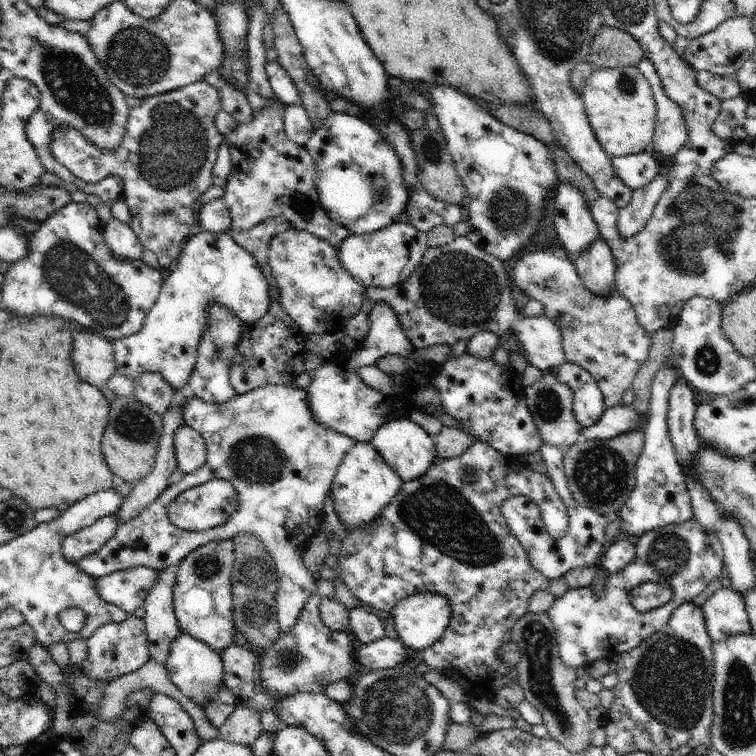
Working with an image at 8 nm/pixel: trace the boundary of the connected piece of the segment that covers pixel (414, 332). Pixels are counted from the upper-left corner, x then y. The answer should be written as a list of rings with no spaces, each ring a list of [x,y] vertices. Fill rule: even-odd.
[[[458,237],[446,246],[428,247],[422,262],[408,280],[389,289],[368,287],[365,290],[360,310],[357,310],[357,313],[348,322],[344,322],[342,330],[357,342],[362,342],[369,331],[371,308],[376,303],[388,303],[396,311],[404,334],[412,343],[413,350],[418,348],[426,350],[426,348],[444,346],[444,344],[452,347],[460,340],[470,340],[479,332],[491,332],[498,335],[499,338],[506,334],[513,334],[529,355],[528,362],[531,365],[537,366],[542,372],[552,372],[552,369],[560,368],[567,360],[563,349],[563,336],[559,327],[552,320],[552,315],[548,313],[539,317],[525,315],[516,306],[510,286],[512,286],[512,280],[508,280],[504,262],[500,262],[494,255],[472,244],[468,237]]]

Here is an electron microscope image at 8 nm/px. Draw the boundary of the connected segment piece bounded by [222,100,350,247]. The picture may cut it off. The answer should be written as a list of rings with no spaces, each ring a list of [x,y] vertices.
[[[278,100],[275,104],[268,104],[267,109],[262,113],[254,114],[251,121],[240,124],[226,135],[231,152],[232,170],[227,178],[223,199],[226,201],[231,212],[232,222],[230,230],[236,233],[243,233],[252,230],[261,222],[277,216],[284,217],[291,226],[298,230],[308,231],[318,238],[323,238],[335,247],[350,236],[349,230],[341,224],[336,224],[327,211],[320,204],[316,190],[315,174],[316,165],[314,159],[308,154],[305,146],[292,142],[284,132],[283,116],[284,105]]]

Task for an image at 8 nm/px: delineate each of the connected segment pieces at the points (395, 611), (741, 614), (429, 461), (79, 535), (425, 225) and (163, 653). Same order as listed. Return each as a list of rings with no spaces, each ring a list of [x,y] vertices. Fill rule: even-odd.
[[[418,593],[403,598],[392,610],[389,610],[394,622],[394,628],[399,639],[416,652],[432,646],[440,640],[450,624],[452,604],[447,598],[430,593]]]
[[[734,589],[717,590],[701,606],[708,636],[714,643],[738,635],[752,635],[753,630],[741,594]]]
[[[406,415],[380,426],[370,443],[404,483],[422,478],[439,459],[434,437],[428,435],[419,424],[408,419]]]
[[[117,513],[107,514],[92,526],[66,537],[61,548],[64,558],[77,565],[84,557],[97,553],[116,534],[119,523]]]
[[[418,191],[410,196],[403,219],[419,231],[427,233],[438,225],[453,227],[460,222],[462,220],[460,207],[435,199],[426,191]]]
[[[172,565],[161,571],[158,582],[142,606],[146,611],[143,621],[147,630],[149,655],[164,666],[171,653],[172,643],[183,632],[173,607],[173,588],[177,570],[177,565]]]

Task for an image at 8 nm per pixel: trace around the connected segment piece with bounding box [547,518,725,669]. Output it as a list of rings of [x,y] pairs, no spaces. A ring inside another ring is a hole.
[[[692,518],[681,525],[672,523],[665,527],[658,527],[642,534],[636,539],[636,554],[632,561],[618,572],[608,573],[605,578],[604,592],[601,597],[595,595],[592,585],[568,589],[547,610],[558,635],[559,653],[561,659],[572,668],[586,666],[598,659],[614,659],[622,653],[636,648],[643,640],[659,631],[670,618],[671,612],[681,604],[696,598],[714,578],[721,574],[723,563],[723,546],[716,534],[707,533]],[[647,582],[669,583],[672,598],[661,607],[641,613],[634,608],[631,593],[641,584]]]

